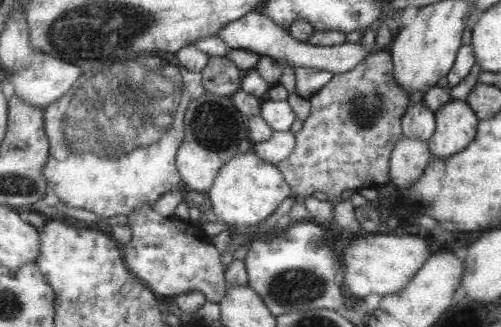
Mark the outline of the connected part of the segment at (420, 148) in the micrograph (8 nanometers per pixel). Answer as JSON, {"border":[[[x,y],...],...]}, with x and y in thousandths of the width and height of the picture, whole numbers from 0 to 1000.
{"border":[[[806,419],[788,443],[778,483],[778,554],[792,581],[820,572],[860,480],[852,431]]]}

